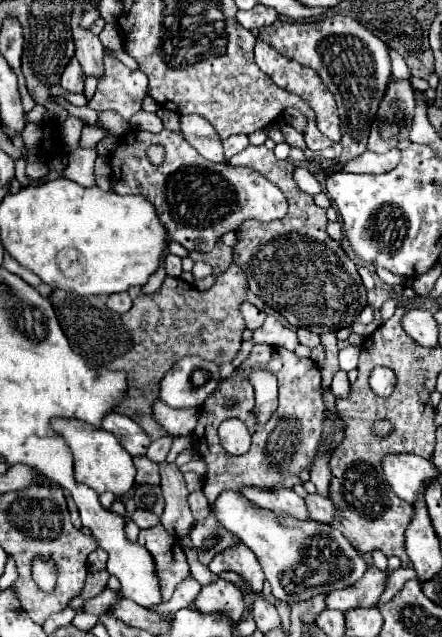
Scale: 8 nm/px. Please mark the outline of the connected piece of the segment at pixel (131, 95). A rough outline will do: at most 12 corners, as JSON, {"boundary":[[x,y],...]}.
{"boundary":[[105,54],[89,108],[129,120],[147,96],[147,76]]}

